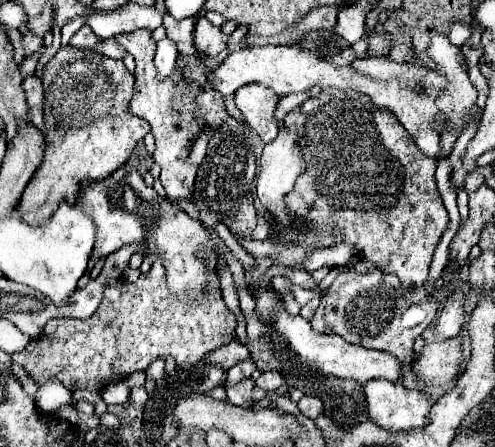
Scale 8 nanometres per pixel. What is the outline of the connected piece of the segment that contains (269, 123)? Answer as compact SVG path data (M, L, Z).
M248 84L234 94L234 102L242 112L246 124L252 126L252 130L256 130L264 142L272 142L276 138L278 122L274 118L274 112L280 98L272 90L260 84Z

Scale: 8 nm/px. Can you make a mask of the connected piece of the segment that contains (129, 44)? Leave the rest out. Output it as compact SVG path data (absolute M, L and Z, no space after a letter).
M136 30L130 34L120 34L116 36L116 42L126 48L136 60L138 72L134 74L136 84L134 84L134 96L130 102L130 112L138 118L144 118L150 122L152 136L156 138L156 150L154 150L154 162L160 166L160 182L166 190L166 196L172 204L182 206L184 202L192 204L192 186L194 178L198 172L198 166L188 162L188 154L192 148L192 142L200 134L204 120L198 118L196 114L196 96L186 84L174 84L172 80L162 80L156 72L154 66L154 52L156 52L156 42L152 38L150 30Z

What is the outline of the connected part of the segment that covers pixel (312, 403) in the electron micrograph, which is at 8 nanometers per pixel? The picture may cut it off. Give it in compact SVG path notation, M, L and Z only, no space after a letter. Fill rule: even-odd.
M302 396L302 400L298 402L298 410L300 410L306 418L316 420L318 416L324 414L324 404L322 404L322 400L316 398L316 396Z

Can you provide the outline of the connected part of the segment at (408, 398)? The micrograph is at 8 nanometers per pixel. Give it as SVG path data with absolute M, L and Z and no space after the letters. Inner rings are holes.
M370 380L364 384L370 420L386 430L408 430L428 424L428 412L434 400L418 390L408 390L388 380Z

